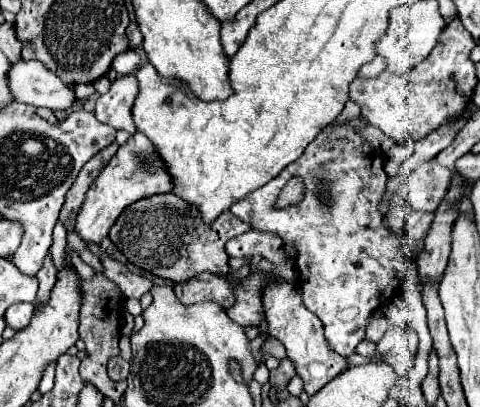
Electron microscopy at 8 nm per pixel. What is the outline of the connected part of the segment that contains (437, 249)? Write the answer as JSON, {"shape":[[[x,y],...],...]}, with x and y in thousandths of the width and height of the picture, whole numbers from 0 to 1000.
{"shape":[[[948,428],[940,442],[940,462],[923,496],[910,511],[910,531],[898,550],[894,580],[885,580],[885,609],[869,634],[873,649],[873,717],[881,717],[885,698],[919,698],[919,678],[931,658],[935,619],[940,619],[940,555],[956,531],[948,511],[935,506],[940,491],[965,482],[965,442]]]}

